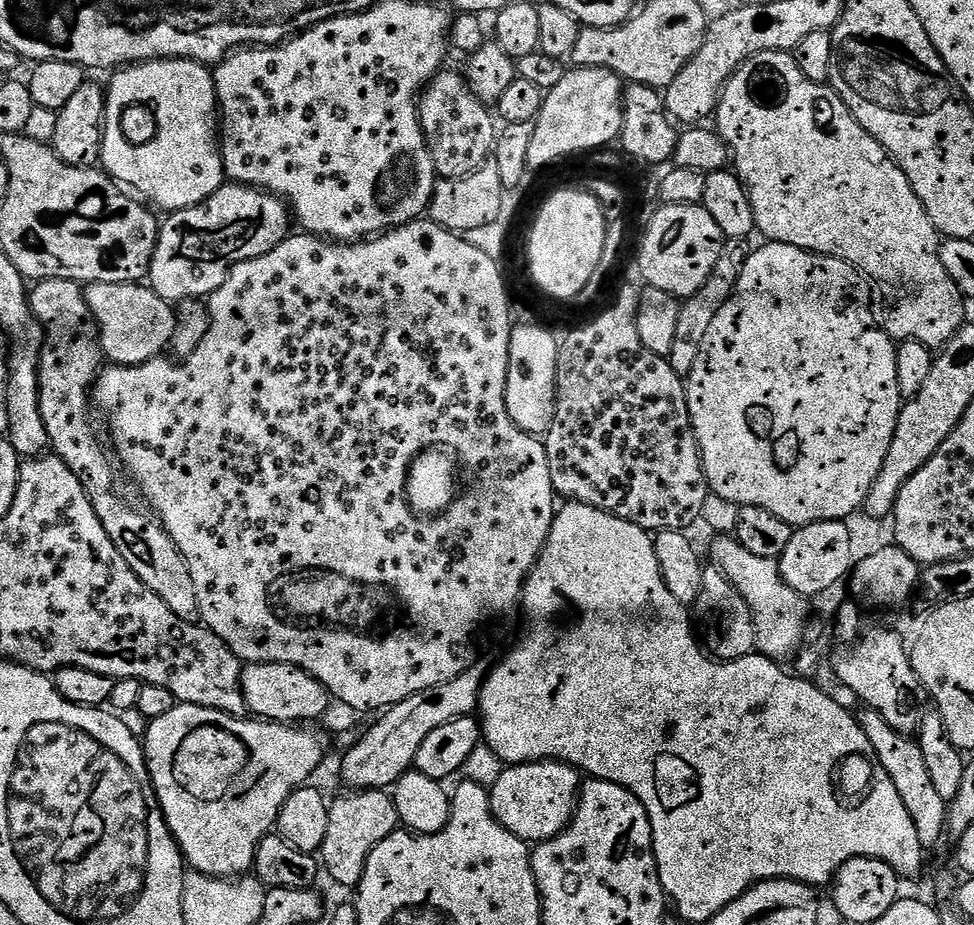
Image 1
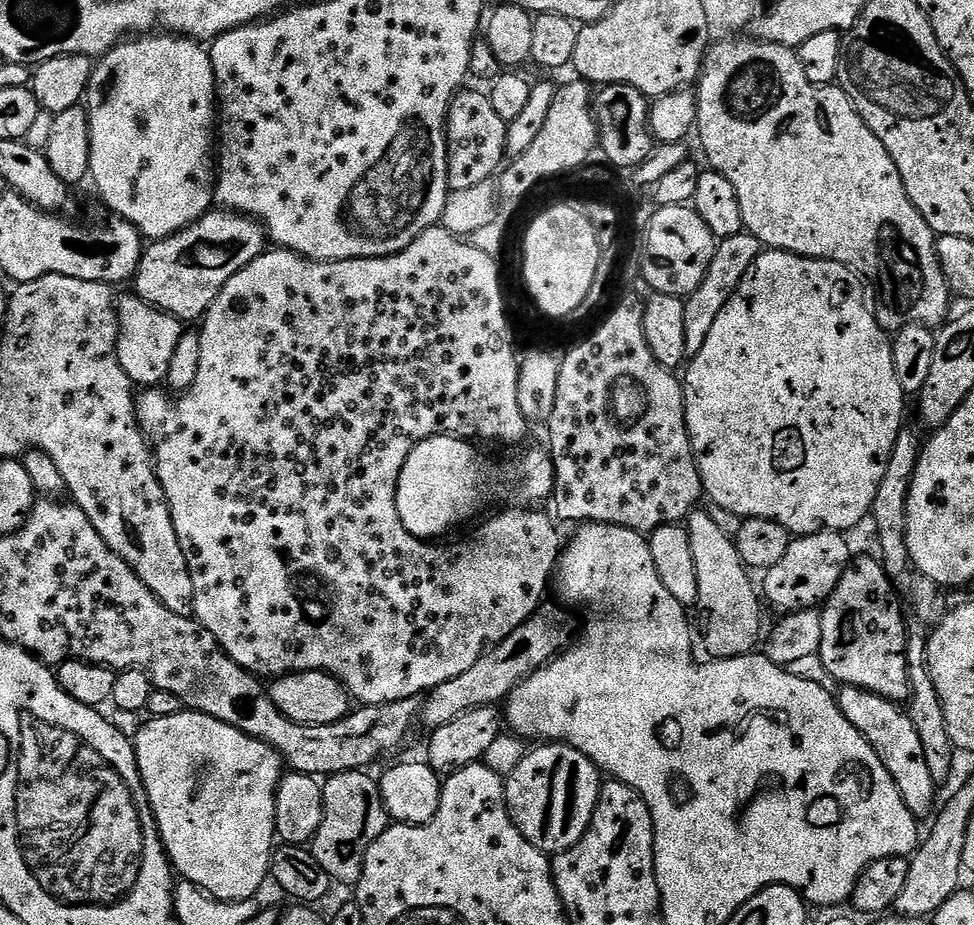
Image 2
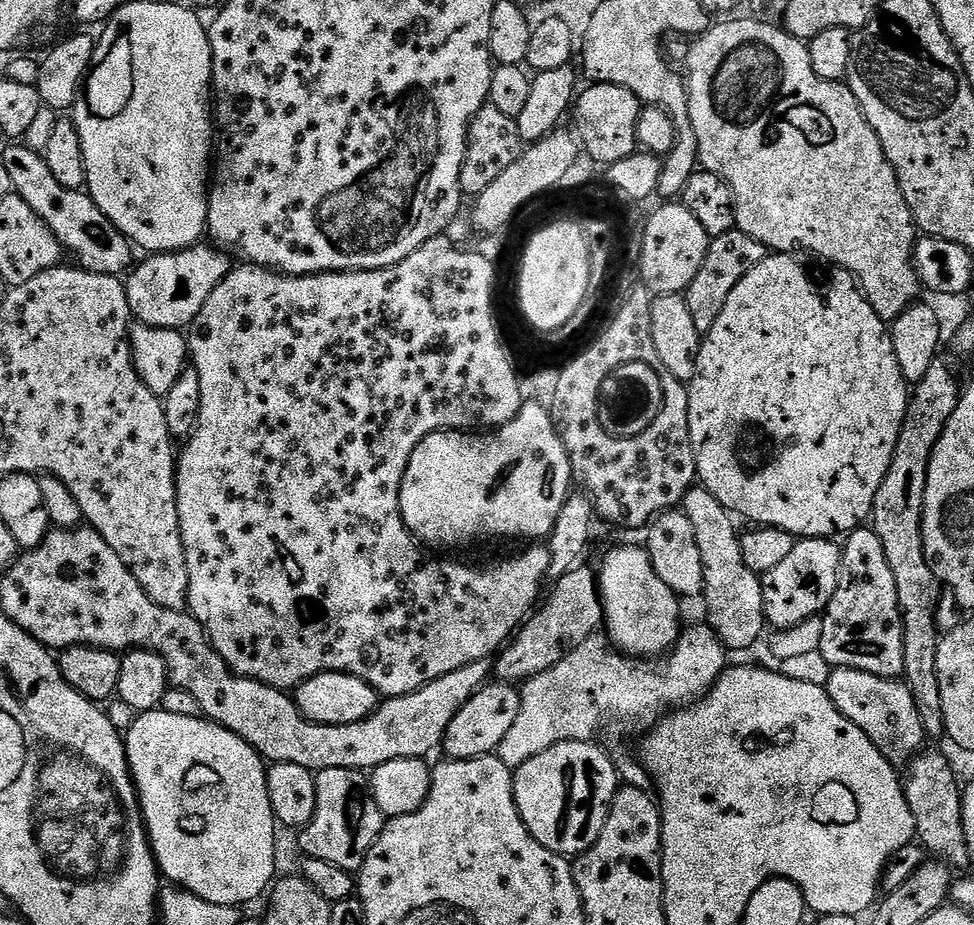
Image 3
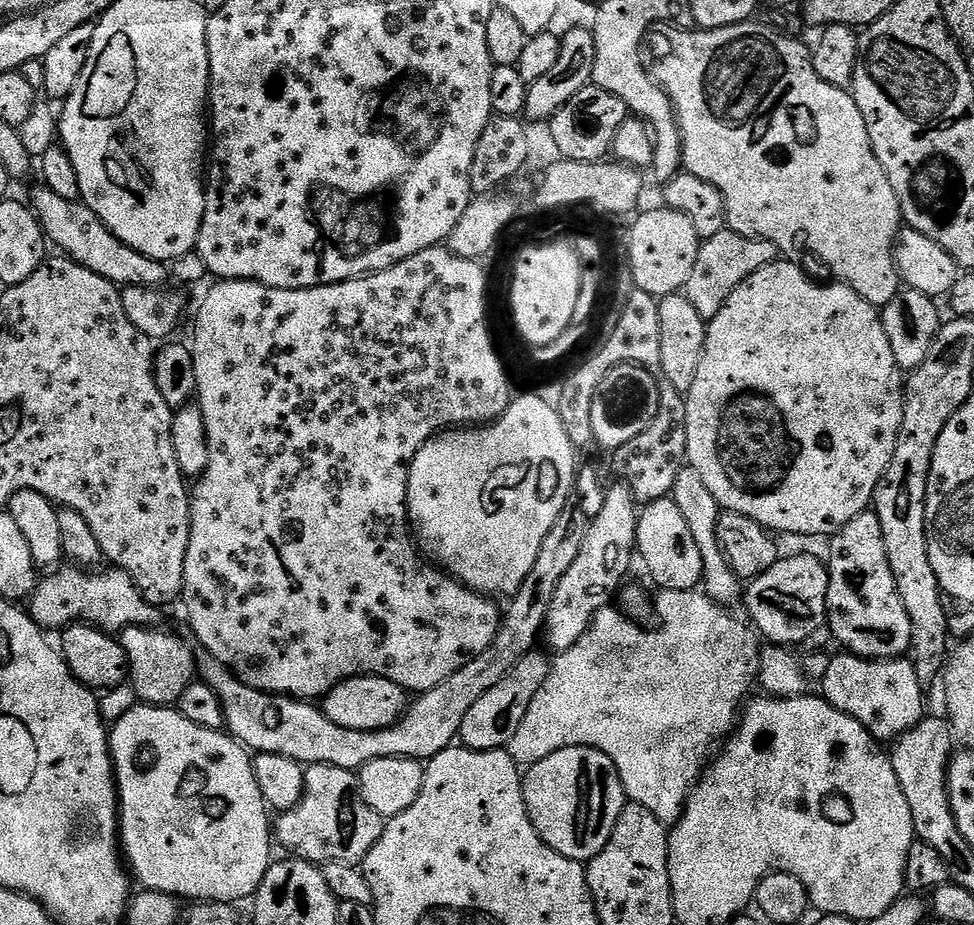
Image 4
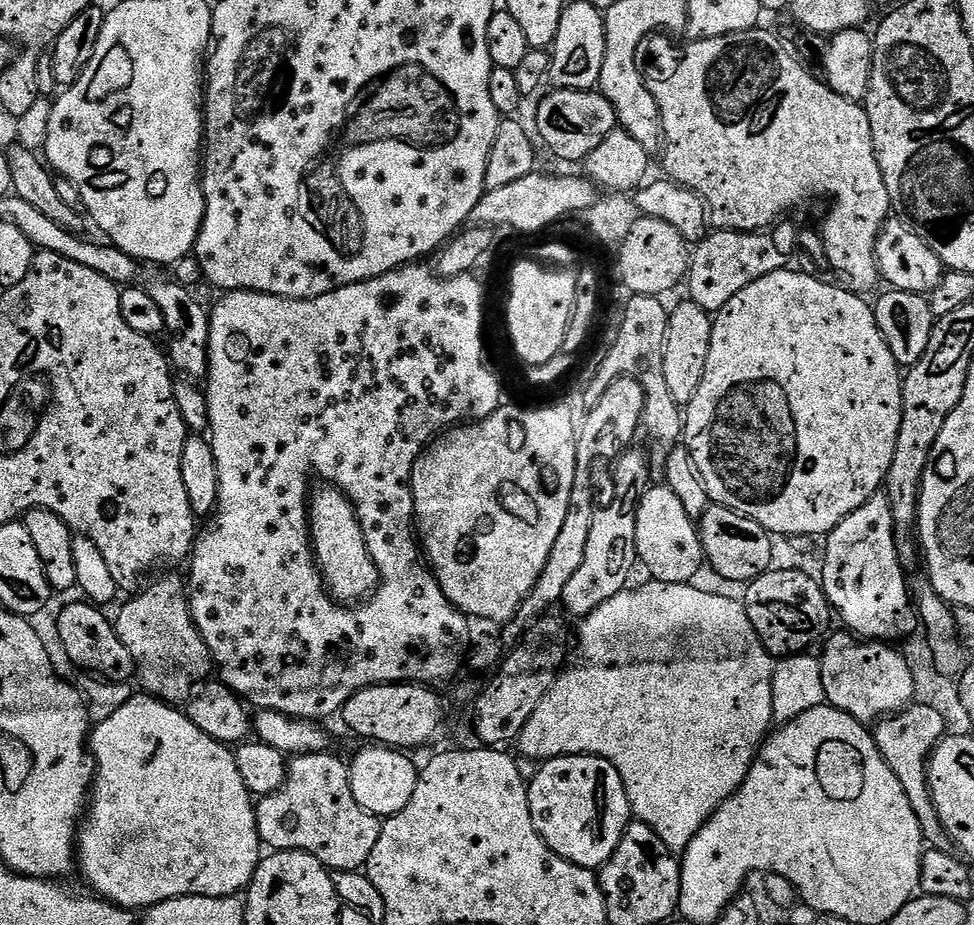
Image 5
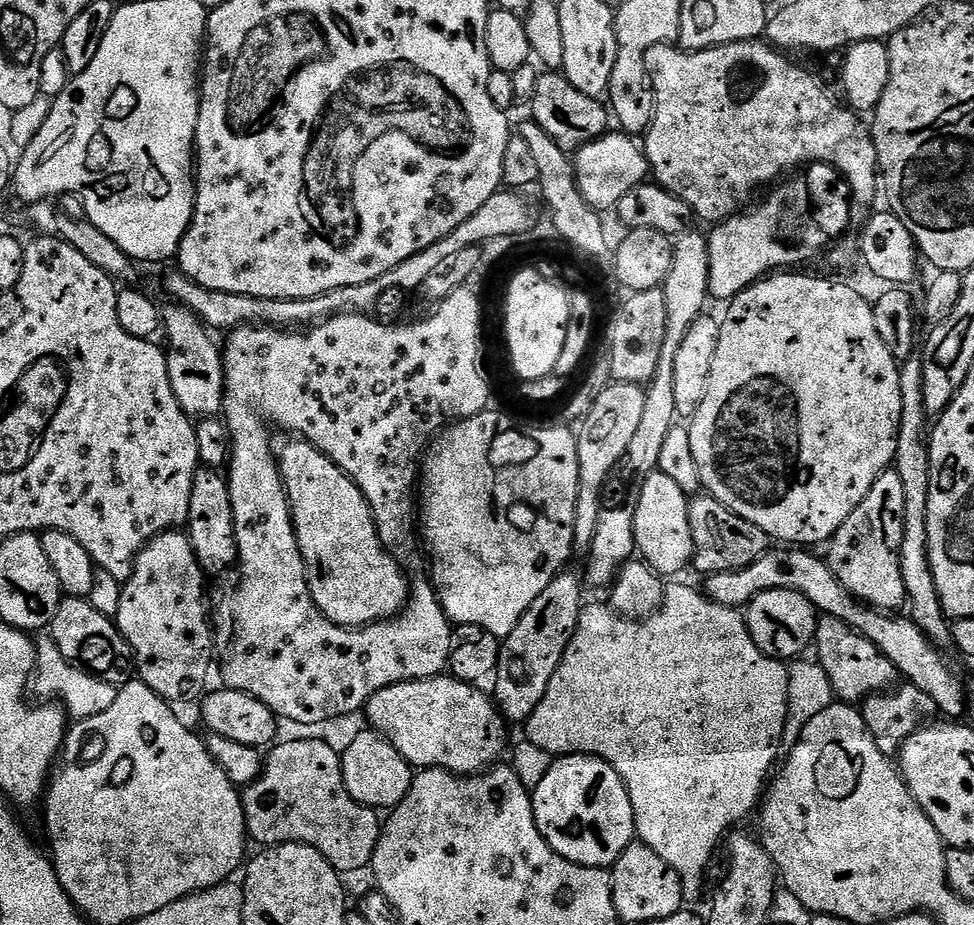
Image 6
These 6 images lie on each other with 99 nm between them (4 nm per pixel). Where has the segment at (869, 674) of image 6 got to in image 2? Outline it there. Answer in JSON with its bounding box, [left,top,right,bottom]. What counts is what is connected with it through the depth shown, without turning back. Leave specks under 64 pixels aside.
[838,687,938,817]

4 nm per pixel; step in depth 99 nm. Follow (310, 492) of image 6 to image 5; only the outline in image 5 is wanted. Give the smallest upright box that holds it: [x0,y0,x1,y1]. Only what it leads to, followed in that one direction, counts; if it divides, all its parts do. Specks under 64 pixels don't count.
[308,486,380,602]

